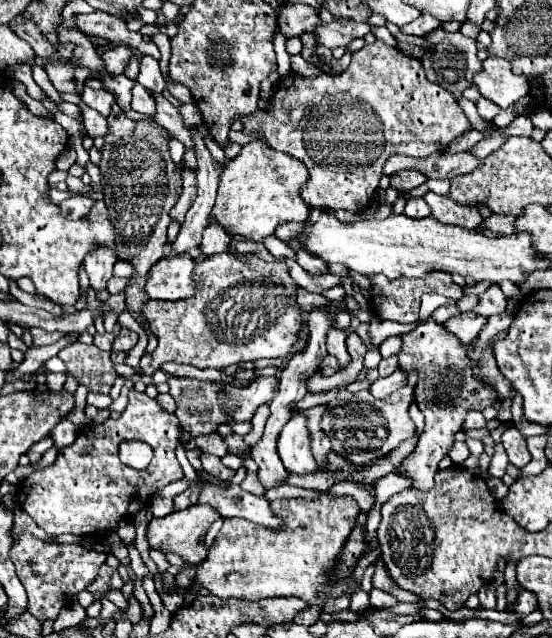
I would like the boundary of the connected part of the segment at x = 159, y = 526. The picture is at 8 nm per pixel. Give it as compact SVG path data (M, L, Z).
M194 504L186 510L172 512L164 518L152 518L152 522L148 524L148 544L150 544L150 548L156 548L160 552L176 552L188 564L200 564L208 554L208 548L202 542L202 538L206 536L210 526L220 518L222 516L208 504Z

